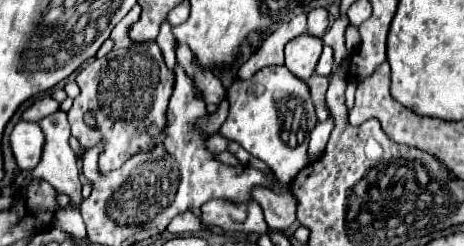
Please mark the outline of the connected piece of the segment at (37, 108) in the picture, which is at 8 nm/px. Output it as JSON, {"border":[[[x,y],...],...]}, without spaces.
{"border":[[[42,97],[42,99],[36,99],[32,103],[32,107],[28,107],[24,113],[22,113],[22,119],[24,121],[32,121],[32,123],[38,123],[40,119],[52,115],[54,111],[58,111],[60,103],[54,101],[52,97]]]}

